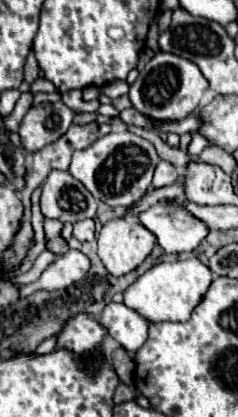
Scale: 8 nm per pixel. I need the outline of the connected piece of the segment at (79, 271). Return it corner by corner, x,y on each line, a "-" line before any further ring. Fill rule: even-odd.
69,249
65,255
57,257
55,263
51,263
43,275
39,277
39,281
23,287
19,291
19,299
29,297
35,291
53,291
53,289
65,289
65,283
77,283
85,277
85,273
91,269
91,261
85,253
81,251
73,251

